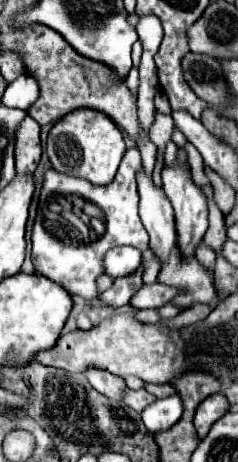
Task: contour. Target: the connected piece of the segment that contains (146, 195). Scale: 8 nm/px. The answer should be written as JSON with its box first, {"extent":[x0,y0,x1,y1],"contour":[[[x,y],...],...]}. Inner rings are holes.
{"extent":[138,170,220,308],"contour":[[[144,170],[138,172],[138,192],[140,192],[140,218],[142,218],[144,228],[150,234],[150,248],[156,254],[156,258],[160,260],[160,264],[162,264],[162,270],[158,274],[158,282],[174,286],[174,288],[180,290],[180,294],[170,304],[180,306],[180,308],[188,308],[188,306],[198,304],[198,302],[202,302],[202,304],[214,302],[212,306],[220,304],[216,300],[218,298],[218,290],[214,286],[214,270],[202,266],[196,258],[186,258],[182,254],[182,250],[178,250],[178,238],[176,238],[178,234],[176,234],[176,228],[174,228],[174,210],[170,206],[170,200],[166,198],[164,190],[158,188],[144,174]]]}

